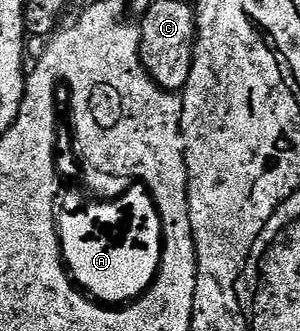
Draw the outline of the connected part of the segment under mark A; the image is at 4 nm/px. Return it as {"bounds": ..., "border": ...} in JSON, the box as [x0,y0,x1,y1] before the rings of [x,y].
{"bounds":[74,172,164,299],"border":[[[85,172],[82,189],[74,202],[74,208],[80,213],[80,281],[104,299],[142,299],[156,279],[164,250],[164,232],[156,202],[141,181],[132,182],[118,197],[103,198],[92,185],[91,173]]]}

